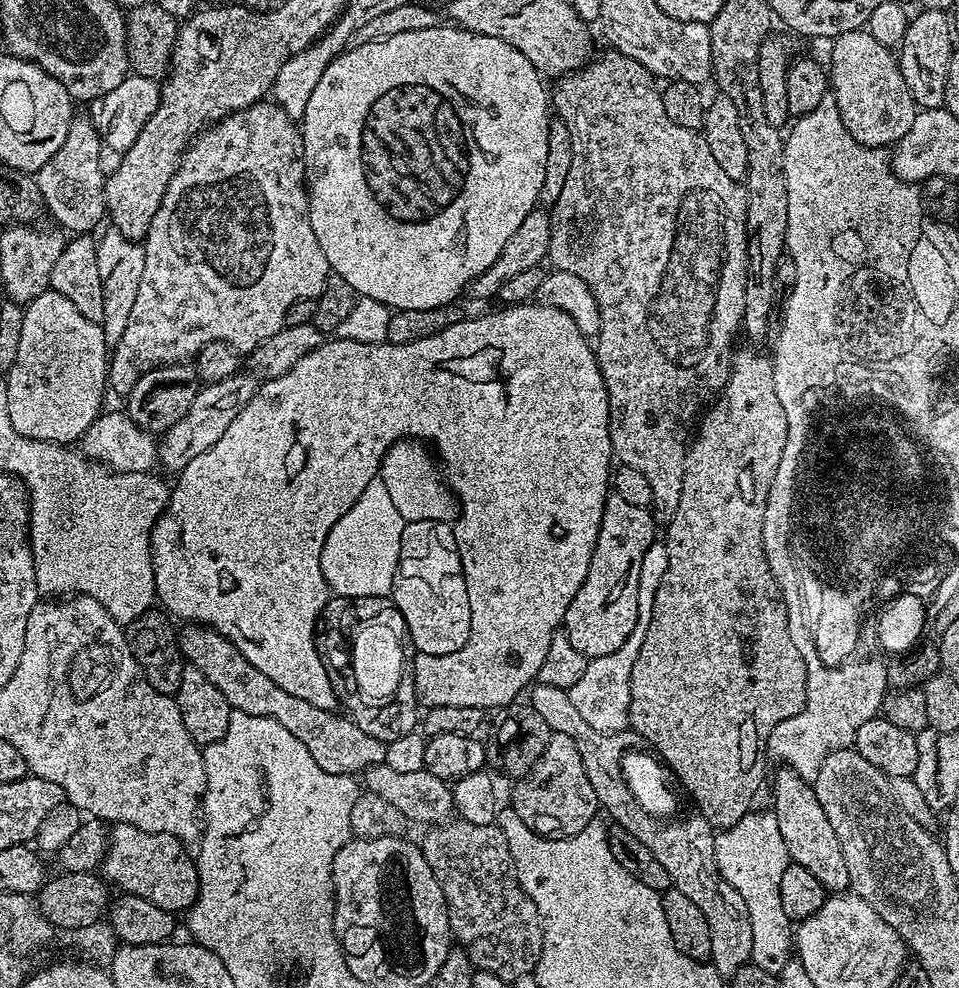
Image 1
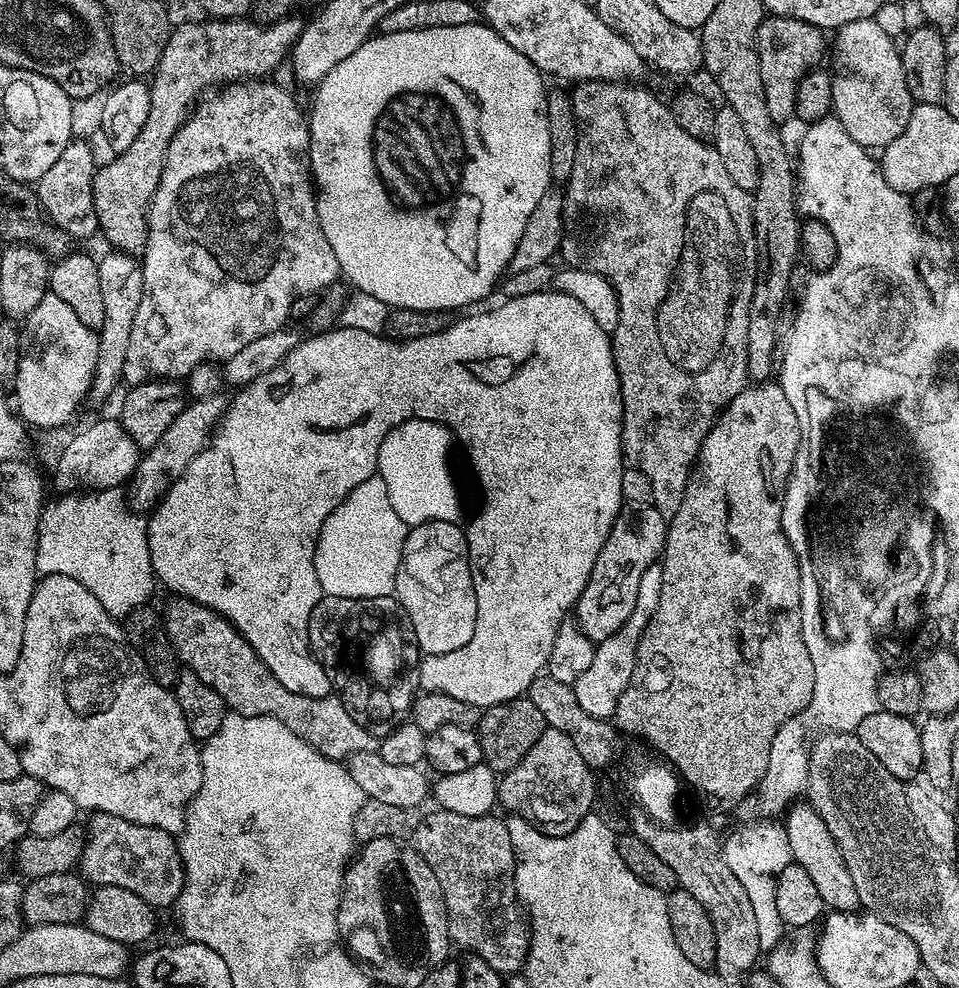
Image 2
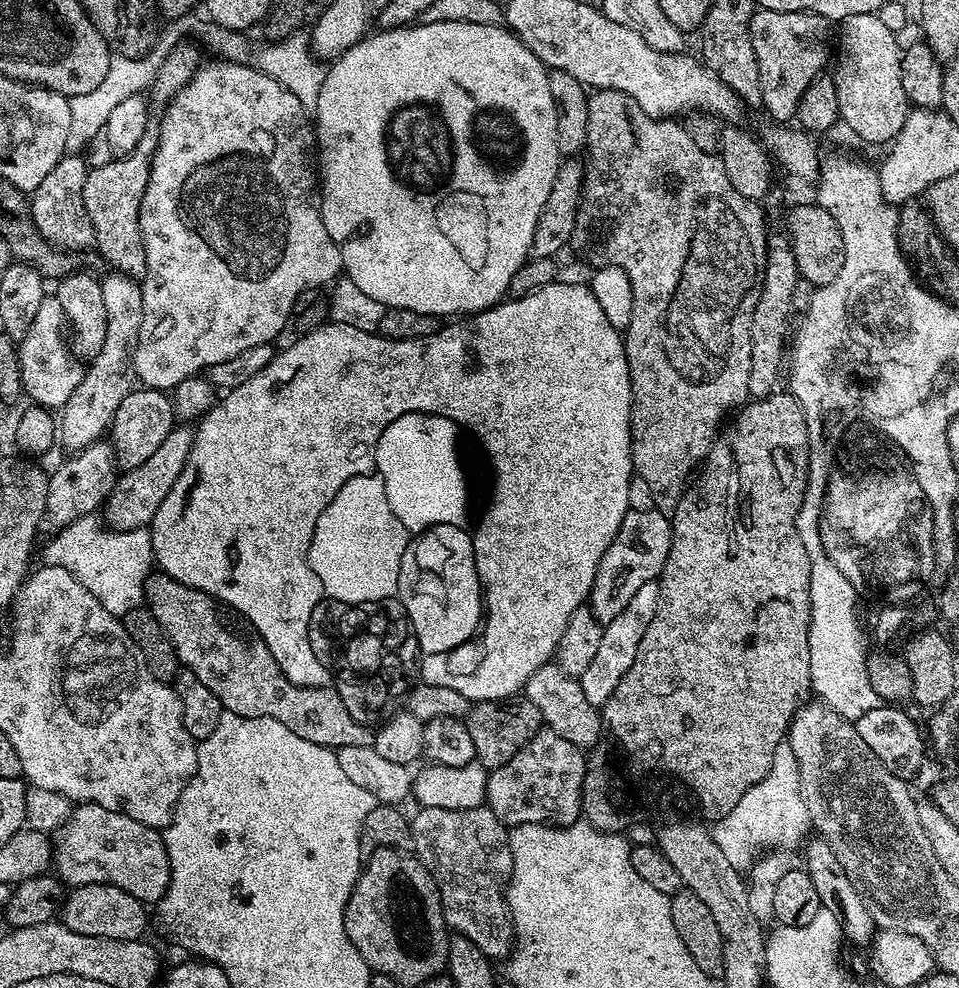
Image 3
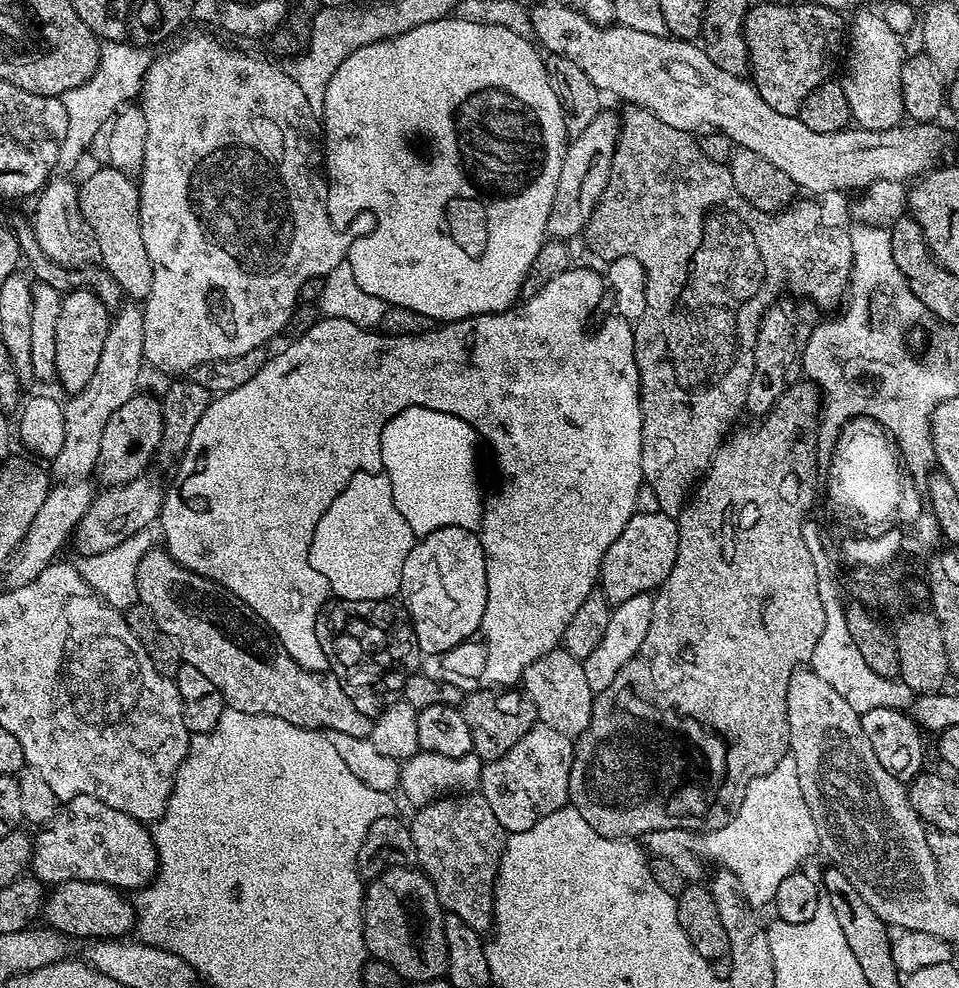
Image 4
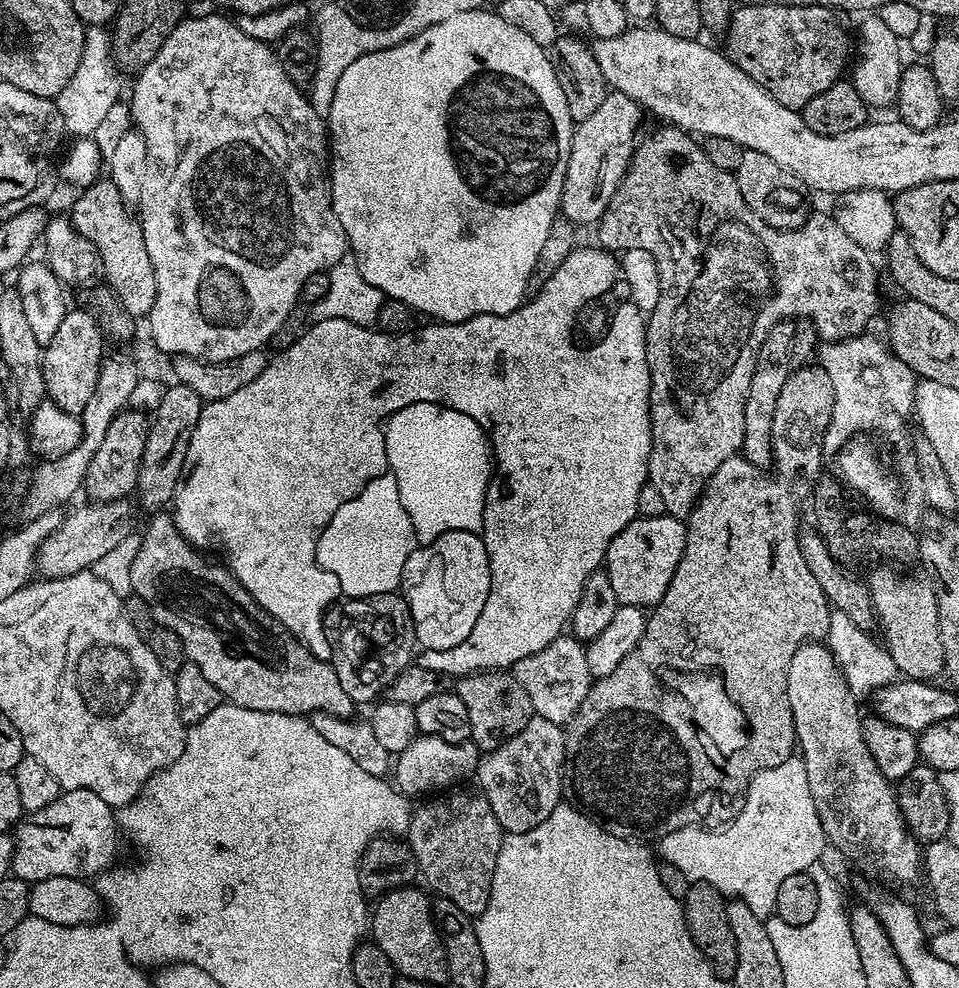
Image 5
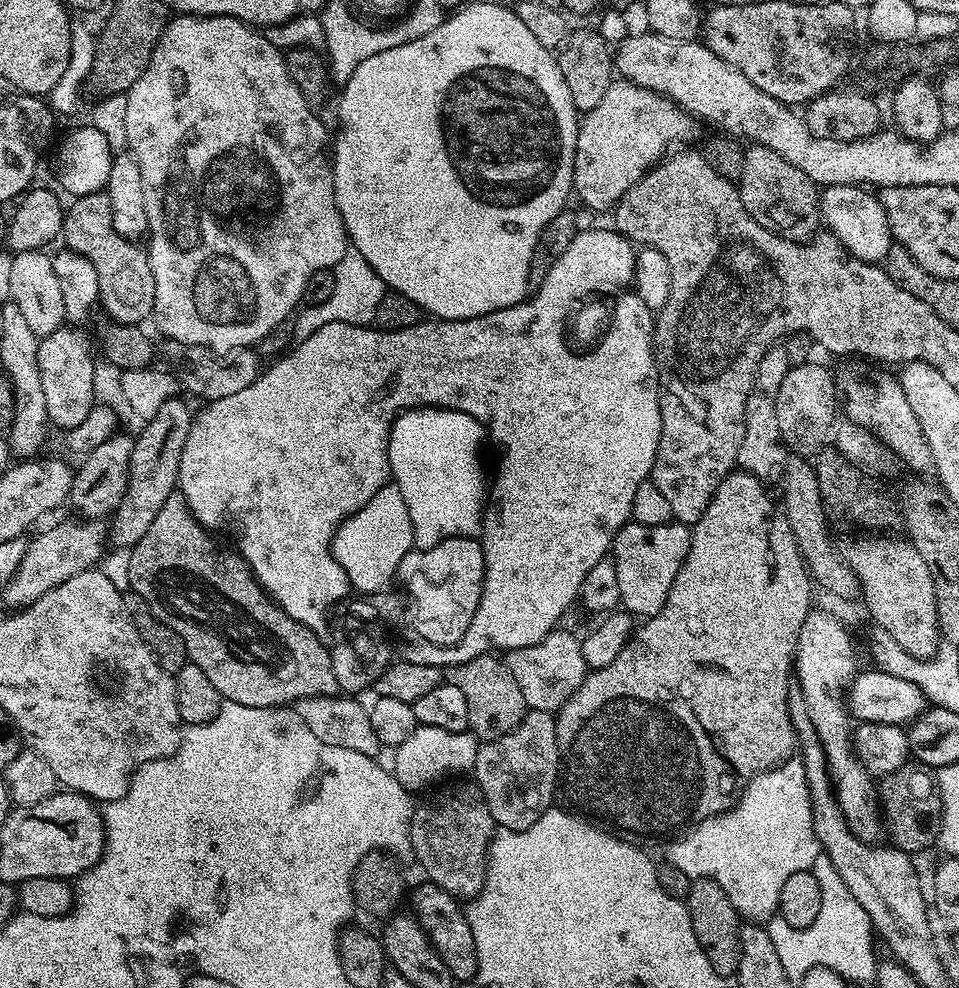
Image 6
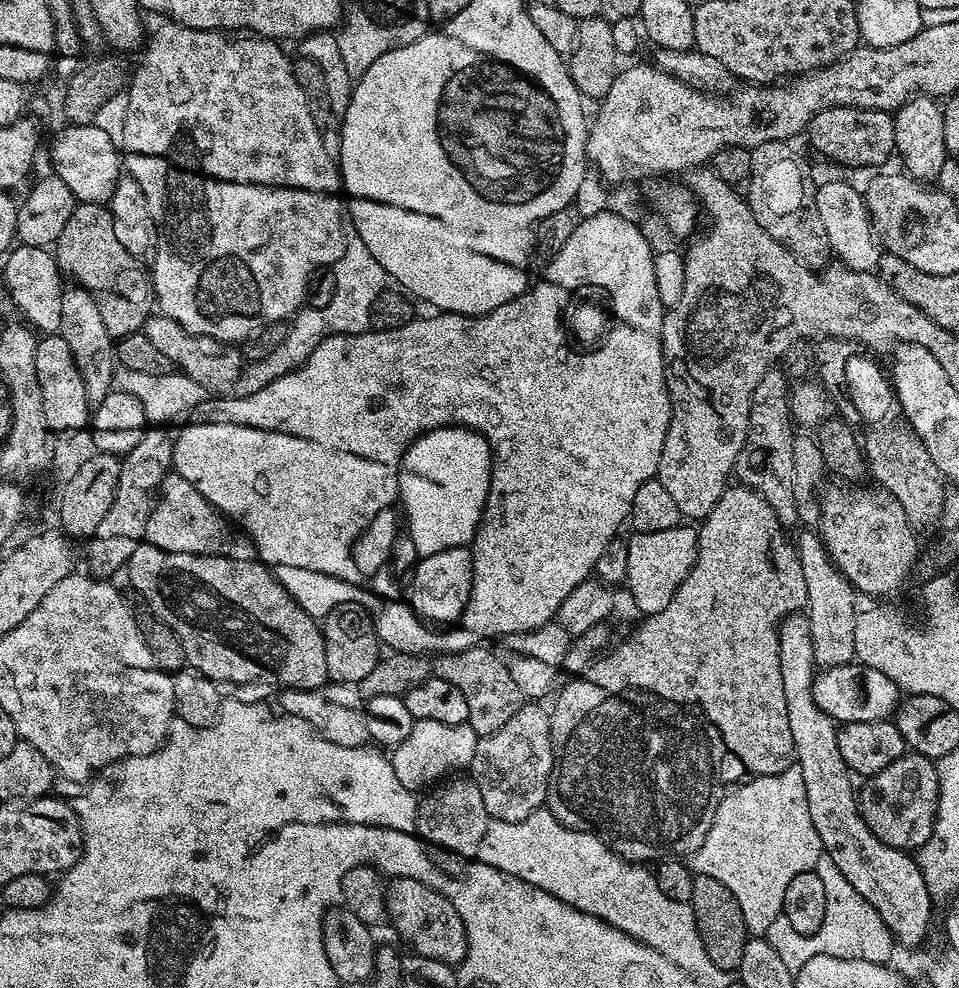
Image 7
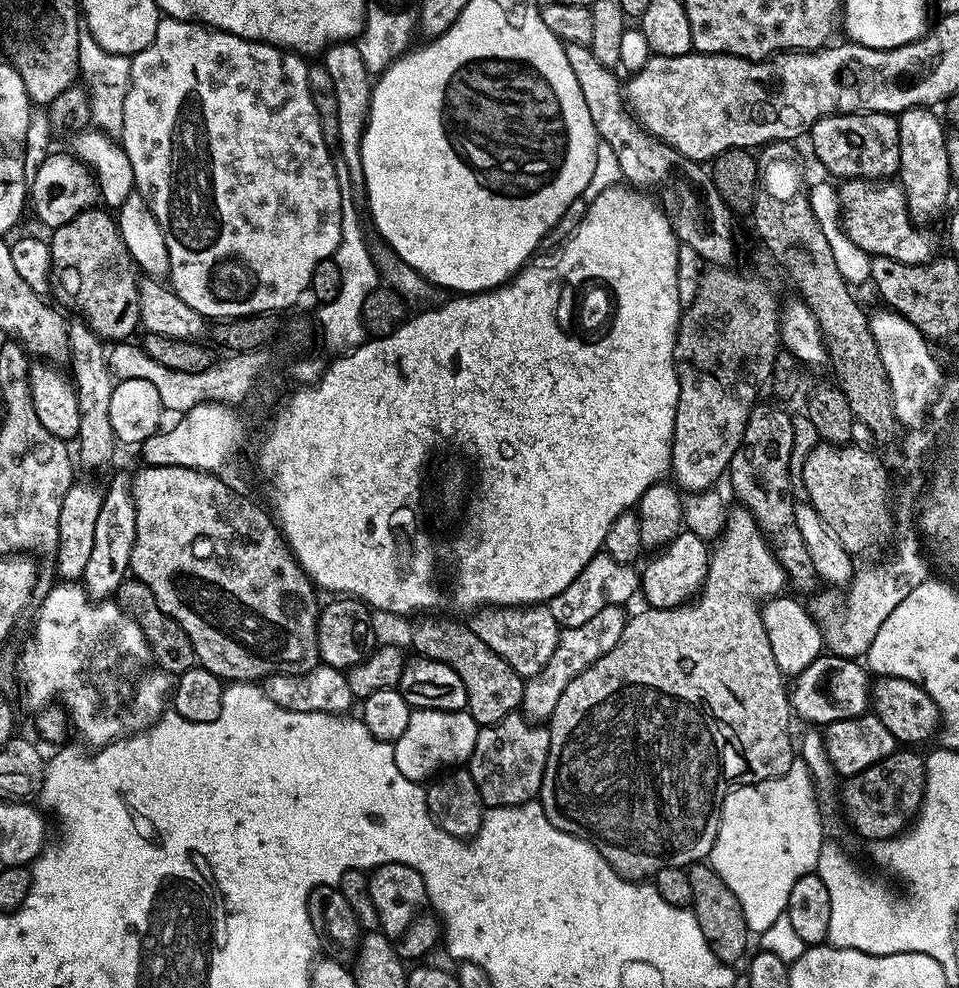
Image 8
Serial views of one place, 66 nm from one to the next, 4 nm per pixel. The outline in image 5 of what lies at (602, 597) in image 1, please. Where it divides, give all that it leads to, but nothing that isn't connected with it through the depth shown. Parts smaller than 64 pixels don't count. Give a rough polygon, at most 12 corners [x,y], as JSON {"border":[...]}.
{"border":[[637,515],[608,547],[620,605],[648,610],[682,562],[685,521]]}

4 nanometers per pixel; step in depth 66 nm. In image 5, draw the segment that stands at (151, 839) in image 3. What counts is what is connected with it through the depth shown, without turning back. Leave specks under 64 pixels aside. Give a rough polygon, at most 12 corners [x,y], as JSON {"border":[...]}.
{"border":[[64,790],[15,825],[11,875],[99,877],[117,863],[117,813]]}

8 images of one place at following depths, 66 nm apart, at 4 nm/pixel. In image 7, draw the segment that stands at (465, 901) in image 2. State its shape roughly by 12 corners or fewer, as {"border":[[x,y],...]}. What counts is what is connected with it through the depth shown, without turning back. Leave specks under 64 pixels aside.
{"border":[[471,778],[419,797],[416,827],[433,849],[472,856],[490,817]]}

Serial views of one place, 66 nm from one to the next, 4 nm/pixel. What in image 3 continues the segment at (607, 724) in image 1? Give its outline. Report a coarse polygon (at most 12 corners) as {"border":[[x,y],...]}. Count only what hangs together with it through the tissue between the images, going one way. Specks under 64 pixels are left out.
{"border":[[646,582],[604,625],[590,667],[578,677],[586,702],[603,706],[637,657],[658,610]]}

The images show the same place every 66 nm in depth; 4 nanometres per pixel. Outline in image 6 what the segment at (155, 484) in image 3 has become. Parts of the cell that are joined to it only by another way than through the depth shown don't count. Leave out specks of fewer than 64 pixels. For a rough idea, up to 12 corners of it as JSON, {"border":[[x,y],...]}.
{"border":[[73,518],[28,540],[2,596],[27,608],[95,569],[110,540],[103,519]]}

